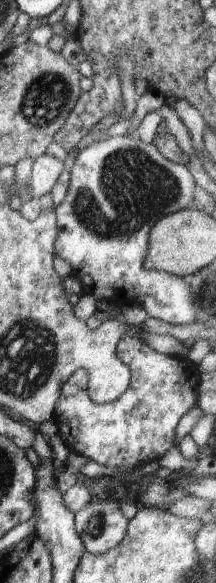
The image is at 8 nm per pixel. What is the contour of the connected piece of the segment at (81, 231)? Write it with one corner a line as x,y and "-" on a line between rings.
114,135
91,143
76,157
70,169
67,194
63,202
55,206
58,230
55,254
69,262
71,275
79,279
84,292
95,295
97,301
105,300
117,307
141,303
149,317
169,324
197,322
191,288
185,279
143,266
153,225
164,216
195,206
197,188
188,167
167,160
153,143
145,143
133,135

